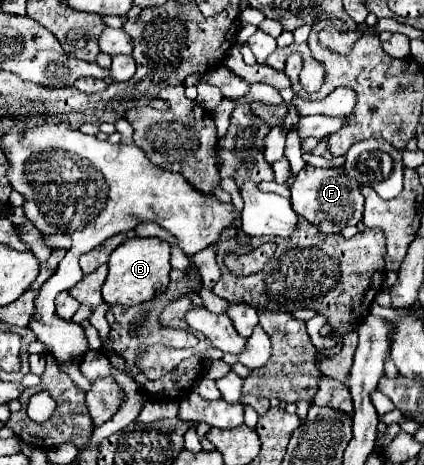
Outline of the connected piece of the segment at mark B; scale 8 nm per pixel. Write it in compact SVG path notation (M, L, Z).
M130 237L118 249L112 251L108 259L108 277L102 287L102 297L106 305L140 305L166 293L170 283L170 245L156 237Z

